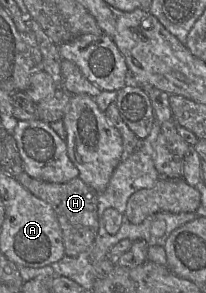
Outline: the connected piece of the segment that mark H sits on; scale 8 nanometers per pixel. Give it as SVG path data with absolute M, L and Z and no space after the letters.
M23 171L16 179L32 194L44 200L53 208L62 230L65 255L74 257L91 247L99 228L98 192L79 177L66 183L51 183L35 179Z

